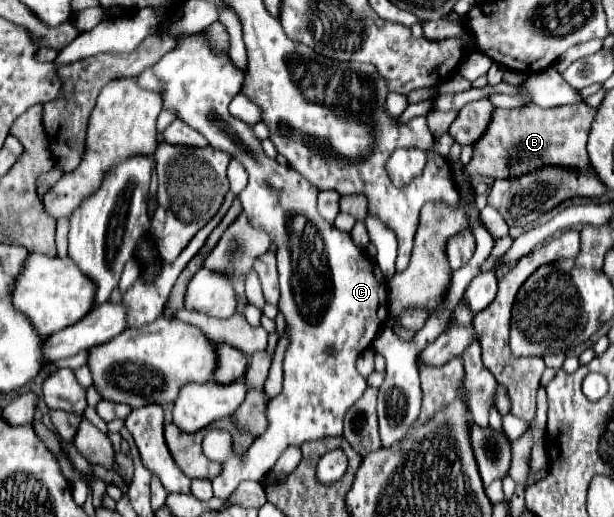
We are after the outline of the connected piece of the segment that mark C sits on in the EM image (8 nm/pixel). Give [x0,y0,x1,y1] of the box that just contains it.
[154,37,388,499]

